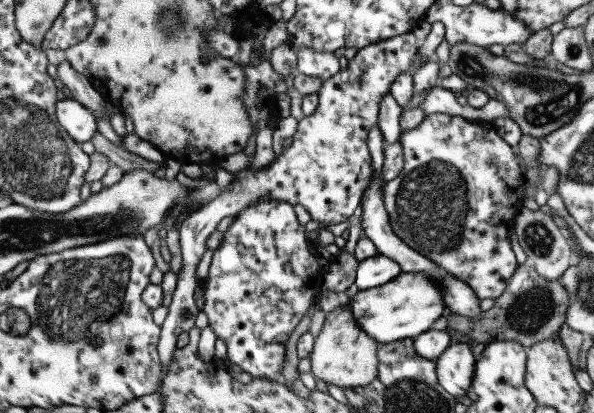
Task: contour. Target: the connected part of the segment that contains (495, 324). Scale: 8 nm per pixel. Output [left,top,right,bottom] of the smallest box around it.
[448,262,569,347]

